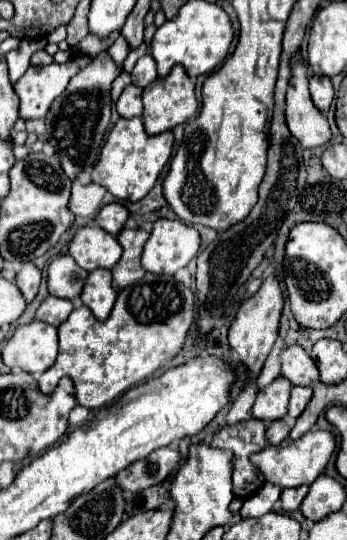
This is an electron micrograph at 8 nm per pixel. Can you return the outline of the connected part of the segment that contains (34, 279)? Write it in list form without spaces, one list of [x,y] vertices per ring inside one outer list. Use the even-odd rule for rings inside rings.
[[[26,263],[26,265],[22,267],[22,271],[16,275],[16,285],[18,285],[18,289],[22,291],[26,303],[30,303],[30,301],[36,297],[38,285],[40,285],[40,277],[42,277],[40,271],[38,271],[32,263]]]

